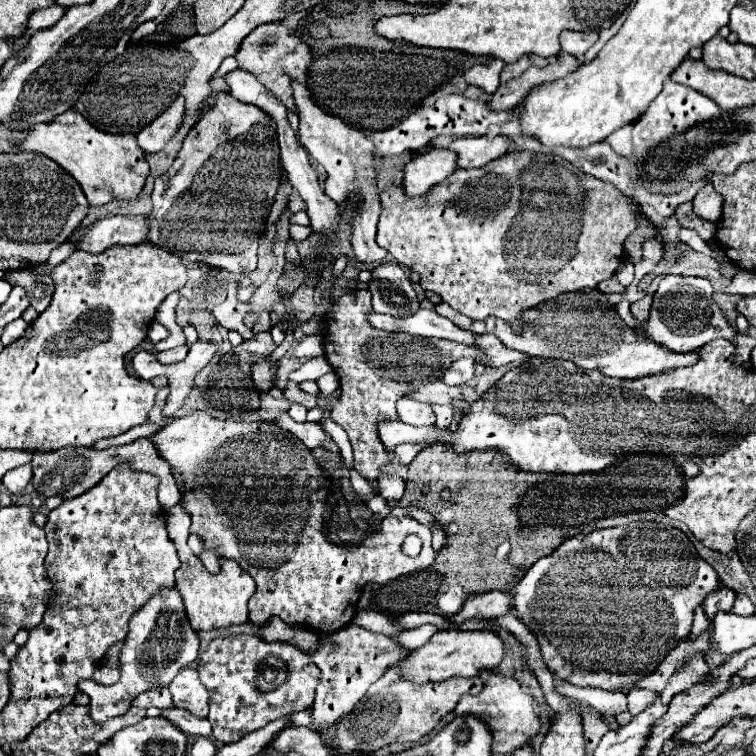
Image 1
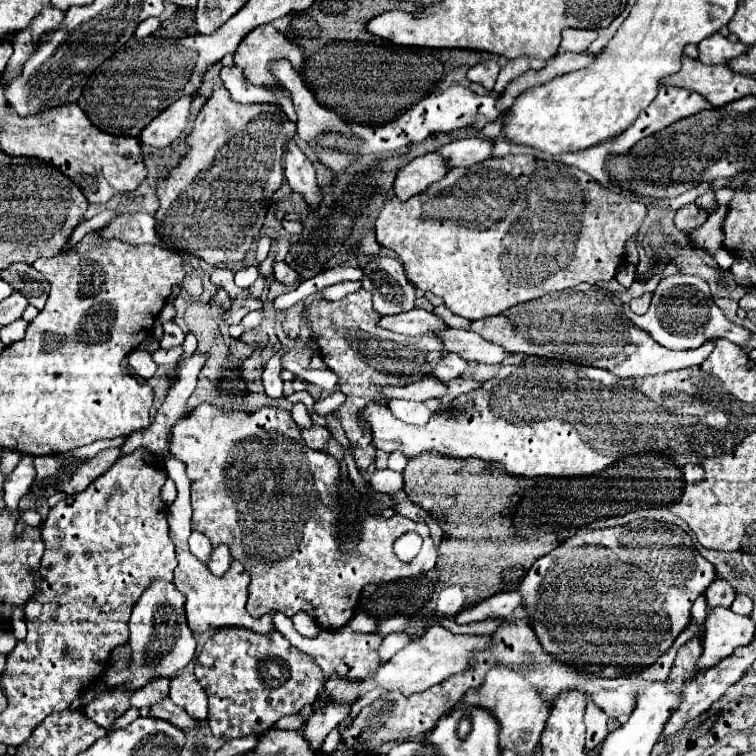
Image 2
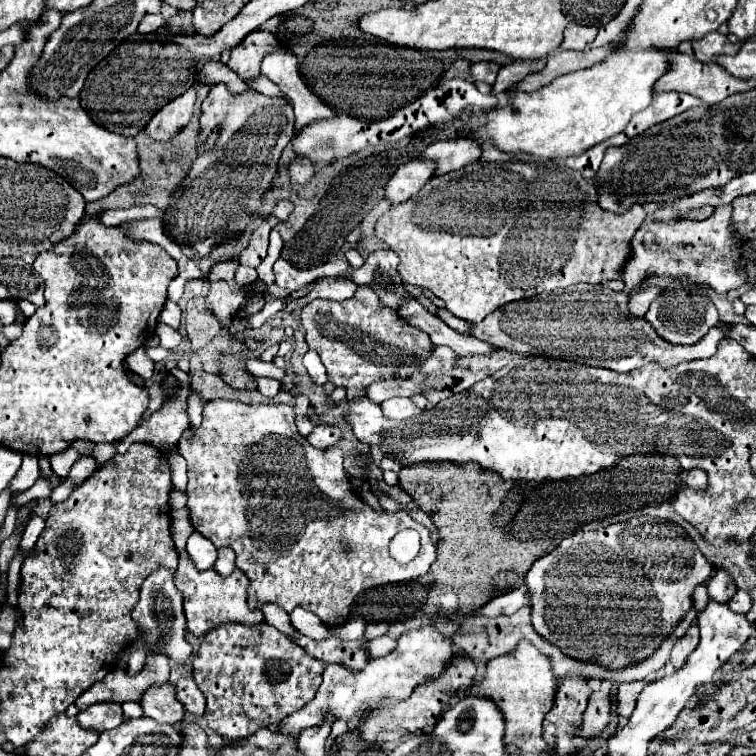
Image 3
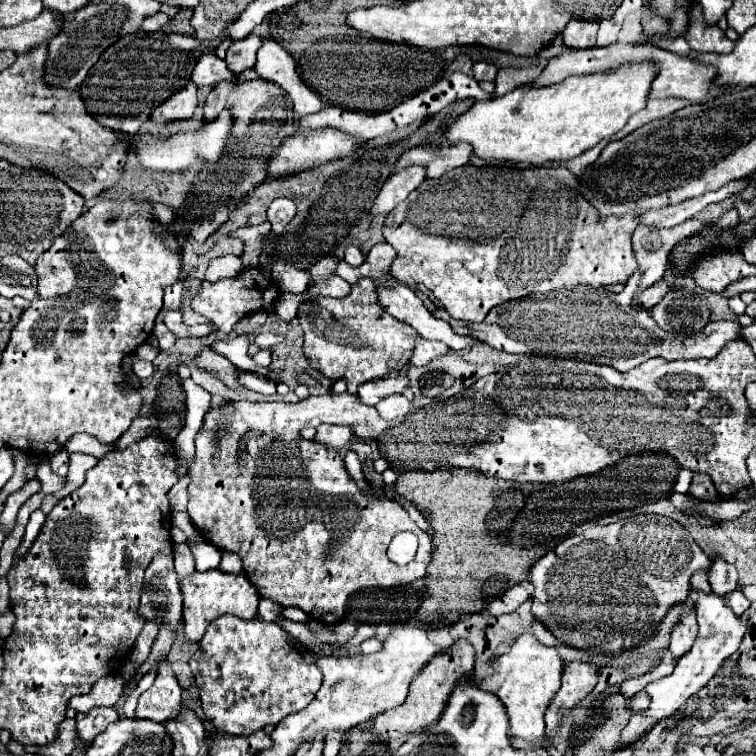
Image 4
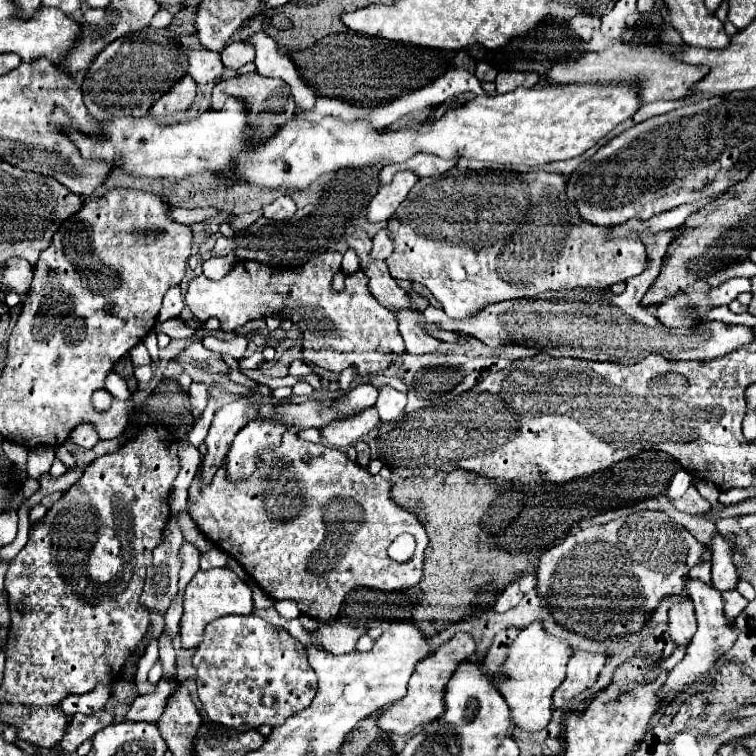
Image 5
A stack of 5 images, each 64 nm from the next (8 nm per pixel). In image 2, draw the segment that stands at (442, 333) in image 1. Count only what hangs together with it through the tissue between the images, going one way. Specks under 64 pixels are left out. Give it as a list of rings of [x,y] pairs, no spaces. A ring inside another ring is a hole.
[[[418,308],[404,312],[400,316],[382,316],[380,326],[400,334],[432,334],[446,328],[446,324],[436,314]]]

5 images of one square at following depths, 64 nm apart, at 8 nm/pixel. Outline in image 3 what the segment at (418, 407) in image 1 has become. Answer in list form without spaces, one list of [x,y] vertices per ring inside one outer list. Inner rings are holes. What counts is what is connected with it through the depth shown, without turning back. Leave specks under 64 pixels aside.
[[[392,398],[392,400],[386,400],[380,404],[382,408],[382,414],[386,418],[392,418],[392,420],[406,420],[406,418],[412,418],[412,416],[418,416],[420,414],[420,408],[412,404],[410,398]]]

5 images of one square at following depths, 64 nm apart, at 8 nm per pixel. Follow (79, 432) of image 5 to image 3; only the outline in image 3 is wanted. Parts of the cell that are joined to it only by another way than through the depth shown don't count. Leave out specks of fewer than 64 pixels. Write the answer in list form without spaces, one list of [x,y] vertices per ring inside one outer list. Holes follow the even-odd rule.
[[[90,444],[92,446],[92,450],[94,450],[94,460],[98,462],[98,464],[104,464],[104,462],[108,462],[114,454],[116,454],[116,448],[114,448],[114,444]]]

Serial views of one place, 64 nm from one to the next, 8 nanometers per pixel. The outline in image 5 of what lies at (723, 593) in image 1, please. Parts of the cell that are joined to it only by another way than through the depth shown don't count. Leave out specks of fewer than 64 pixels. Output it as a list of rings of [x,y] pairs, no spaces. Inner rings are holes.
[[[714,536],[710,550],[712,550],[712,584],[720,592],[734,590],[738,582],[738,572],[734,564],[732,548],[738,548],[736,536]]]

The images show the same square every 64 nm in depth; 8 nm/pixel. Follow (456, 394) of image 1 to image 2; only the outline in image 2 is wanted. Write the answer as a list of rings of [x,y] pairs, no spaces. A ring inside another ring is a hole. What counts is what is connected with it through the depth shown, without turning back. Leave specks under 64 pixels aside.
[[[426,378],[414,384],[406,384],[406,386],[386,386],[380,388],[380,394],[388,400],[392,398],[408,398],[408,400],[416,400],[416,402],[424,402],[428,398],[438,398],[440,394],[444,394],[446,388],[442,386],[442,382]]]

